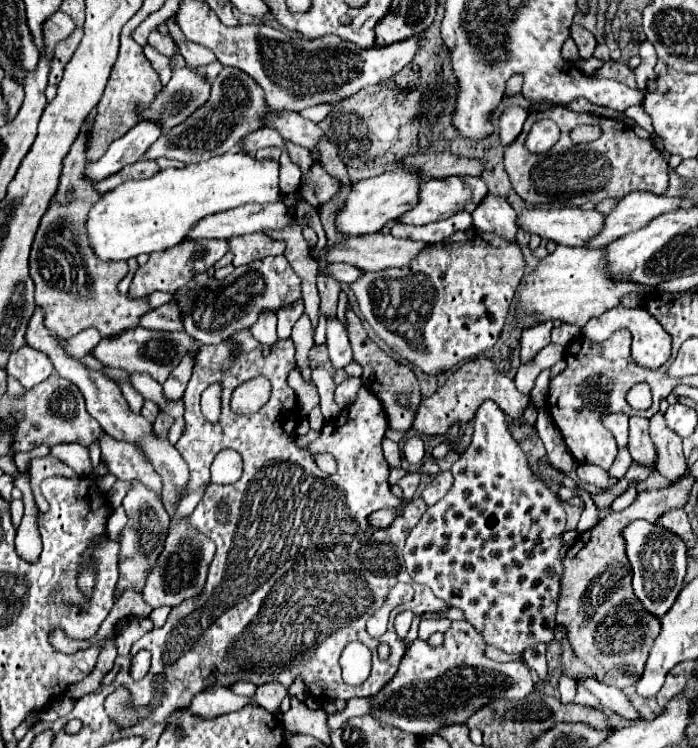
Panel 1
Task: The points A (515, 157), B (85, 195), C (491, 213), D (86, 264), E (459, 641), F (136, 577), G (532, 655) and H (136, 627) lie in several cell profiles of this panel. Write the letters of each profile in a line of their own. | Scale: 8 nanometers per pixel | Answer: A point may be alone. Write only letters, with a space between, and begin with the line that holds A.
A
B D
C
E
F
G
H

